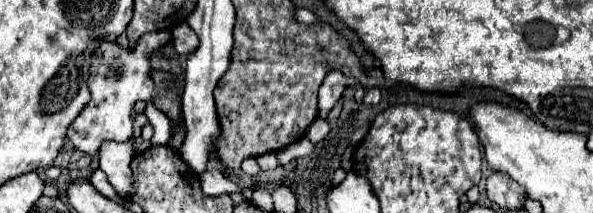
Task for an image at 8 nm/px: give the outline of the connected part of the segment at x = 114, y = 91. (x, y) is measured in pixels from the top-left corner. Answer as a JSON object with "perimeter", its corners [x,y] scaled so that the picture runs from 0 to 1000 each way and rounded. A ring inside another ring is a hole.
{"perimeter":[[[285,146],[245,155],[224,221],[207,221],[201,202],[170,192],[174,211],[153,249],[153,333],[150,333],[150,427],[153,474],[130,540],[130,559],[113,606],[113,653],[126,700],[157,728],[153,784],[164,784],[167,681],[180,653],[214,662],[224,643],[224,493],[231,474],[248,474],[261,437],[261,390],[255,362],[255,249],[272,230],[288,183]]]}

